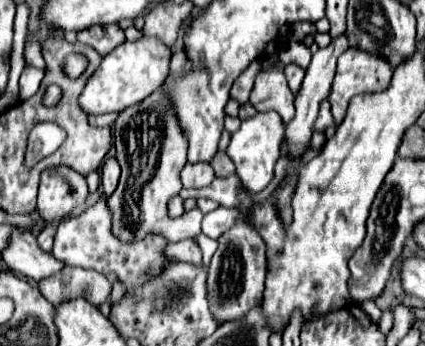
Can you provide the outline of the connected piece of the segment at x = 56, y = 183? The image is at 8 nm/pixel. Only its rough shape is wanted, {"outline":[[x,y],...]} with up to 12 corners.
{"outline":[[69,166],[43,170],[37,212],[41,250],[59,222],[87,200],[85,176]]}

